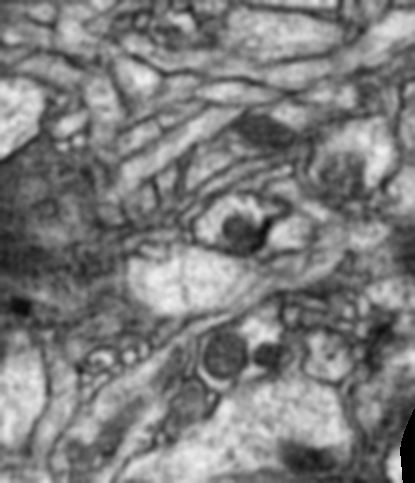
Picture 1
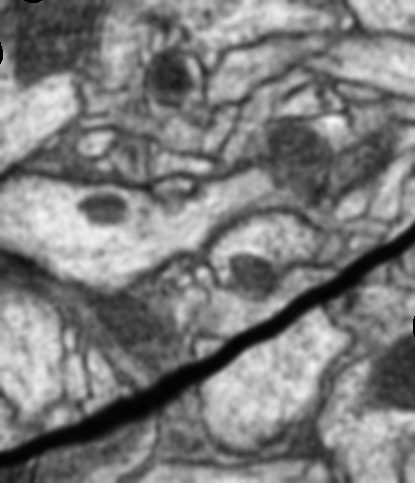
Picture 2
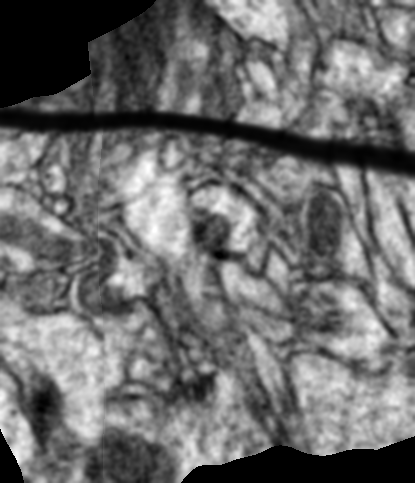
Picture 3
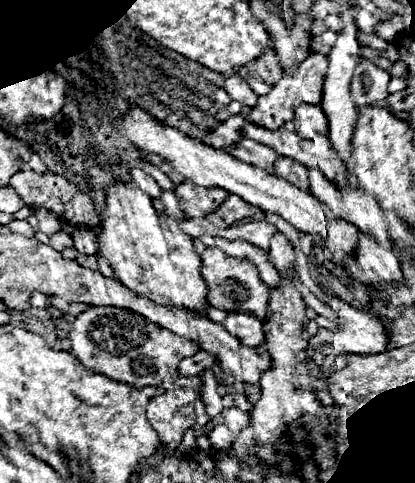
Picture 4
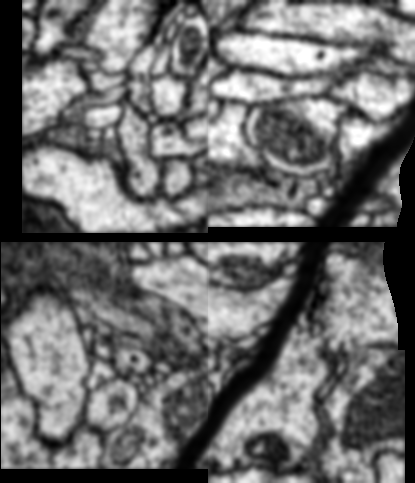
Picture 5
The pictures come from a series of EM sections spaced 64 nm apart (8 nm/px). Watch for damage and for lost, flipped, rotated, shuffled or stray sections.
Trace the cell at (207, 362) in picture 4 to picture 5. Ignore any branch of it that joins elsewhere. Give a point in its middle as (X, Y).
(264, 413)

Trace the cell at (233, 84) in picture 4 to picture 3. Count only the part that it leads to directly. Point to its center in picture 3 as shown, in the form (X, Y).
(265, 80)

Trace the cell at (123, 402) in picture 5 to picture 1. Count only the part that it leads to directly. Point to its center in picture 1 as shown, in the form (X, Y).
(48, 430)

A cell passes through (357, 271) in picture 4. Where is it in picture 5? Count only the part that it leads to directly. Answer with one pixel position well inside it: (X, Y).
(371, 96)

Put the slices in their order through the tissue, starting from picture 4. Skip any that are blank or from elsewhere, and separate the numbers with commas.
4, 1, 3, 5, 2

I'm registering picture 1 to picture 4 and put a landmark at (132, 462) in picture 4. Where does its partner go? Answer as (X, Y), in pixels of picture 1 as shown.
(349, 417)

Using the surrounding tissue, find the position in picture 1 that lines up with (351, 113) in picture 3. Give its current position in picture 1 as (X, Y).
(128, 38)

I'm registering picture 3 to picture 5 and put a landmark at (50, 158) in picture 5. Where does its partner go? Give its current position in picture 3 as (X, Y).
(201, 41)

